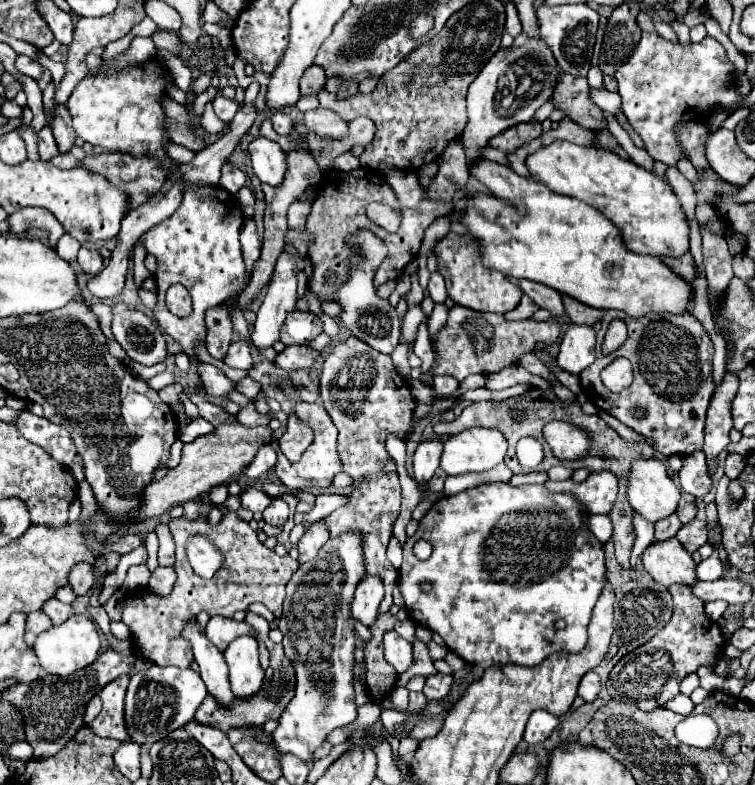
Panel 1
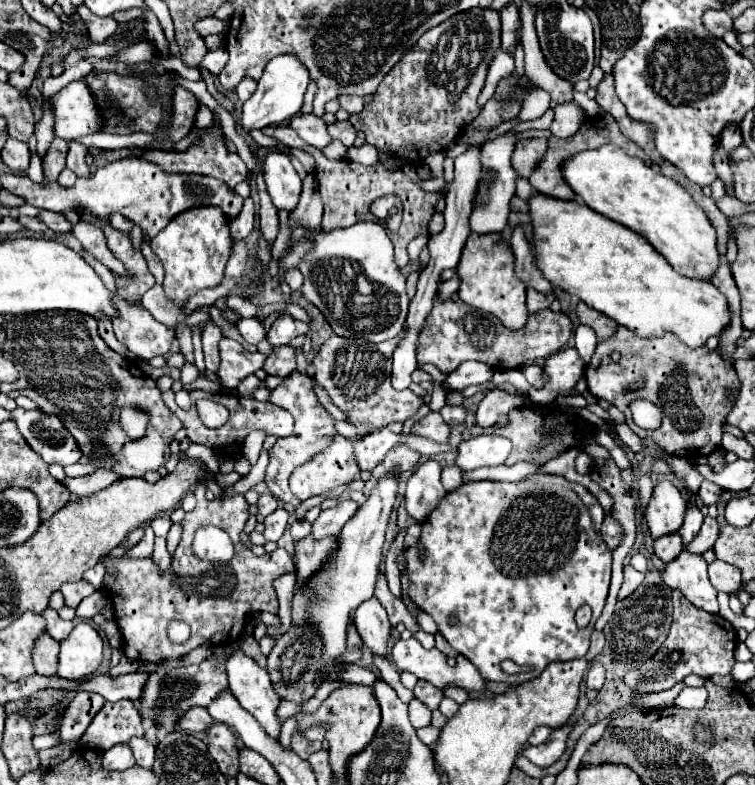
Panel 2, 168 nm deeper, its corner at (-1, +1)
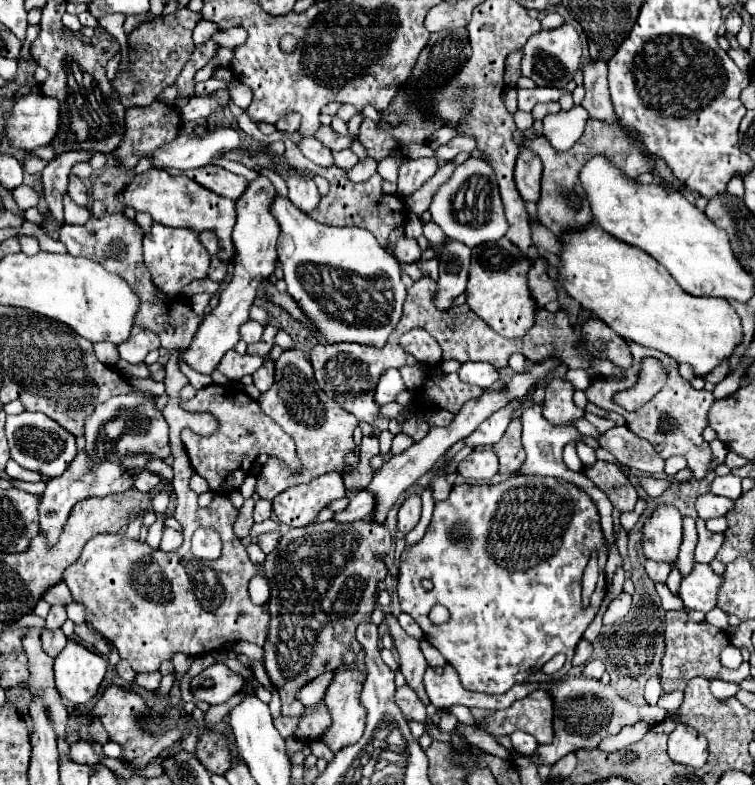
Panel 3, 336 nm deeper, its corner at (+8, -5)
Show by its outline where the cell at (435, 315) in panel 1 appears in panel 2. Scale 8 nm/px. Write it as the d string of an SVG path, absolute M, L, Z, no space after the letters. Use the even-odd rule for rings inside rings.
M454 275L450 281L442 281L438 287L438 299L448 299L452 293L458 291L458 275Z

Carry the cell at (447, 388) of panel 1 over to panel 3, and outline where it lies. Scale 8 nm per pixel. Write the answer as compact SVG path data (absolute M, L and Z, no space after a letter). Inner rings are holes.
M463 363L459 369L459 377L461 381L489 389L495 381L499 381L499 371L487 363Z

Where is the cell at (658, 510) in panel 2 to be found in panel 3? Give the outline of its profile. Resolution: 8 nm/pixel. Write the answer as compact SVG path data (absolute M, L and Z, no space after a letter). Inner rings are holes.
M661 505L643 529L643 551L647 559L675 563L683 541L681 515L675 507Z

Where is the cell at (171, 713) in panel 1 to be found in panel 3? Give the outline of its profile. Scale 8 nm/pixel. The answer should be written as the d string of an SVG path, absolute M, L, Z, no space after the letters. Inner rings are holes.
M213 663L203 669L191 683L195 699L207 701L209 705L225 703L229 697L239 693L239 689L245 689L245 677L233 673L223 663Z

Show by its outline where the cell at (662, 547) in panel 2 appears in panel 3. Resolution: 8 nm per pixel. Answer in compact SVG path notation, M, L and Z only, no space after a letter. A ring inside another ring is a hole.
M647 559L645 561L645 571L647 571L647 575L649 575L649 579L653 583L665 583L667 577L669 577L669 573L671 573L671 565L669 563L657 563L657 561Z

